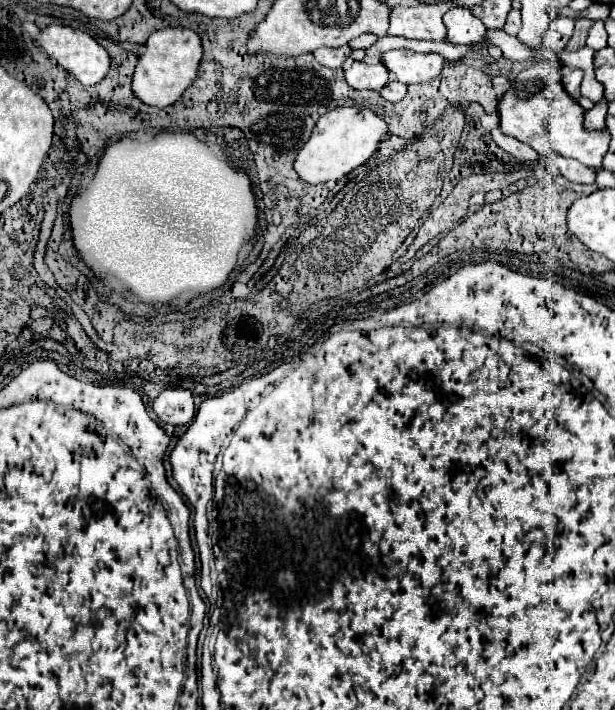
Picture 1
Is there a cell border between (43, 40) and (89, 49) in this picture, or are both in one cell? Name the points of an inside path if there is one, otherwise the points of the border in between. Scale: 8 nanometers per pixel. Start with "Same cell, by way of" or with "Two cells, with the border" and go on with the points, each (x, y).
Same cell, by way of (66, 49)

